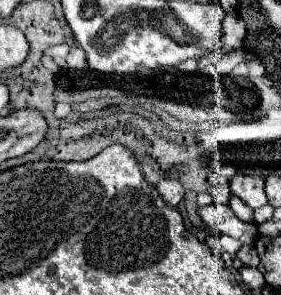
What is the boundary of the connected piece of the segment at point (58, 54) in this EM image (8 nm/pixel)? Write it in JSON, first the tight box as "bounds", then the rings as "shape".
{"bounds":[47,43,71,65],"shape":[[[61,43],[61,45],[57,45],[57,47],[51,47],[51,49],[47,49],[47,51],[49,51],[47,55],[51,55],[51,57],[55,59],[55,63],[57,63],[57,65],[65,65],[65,57],[69,55],[71,47],[69,47],[67,43]]]}

